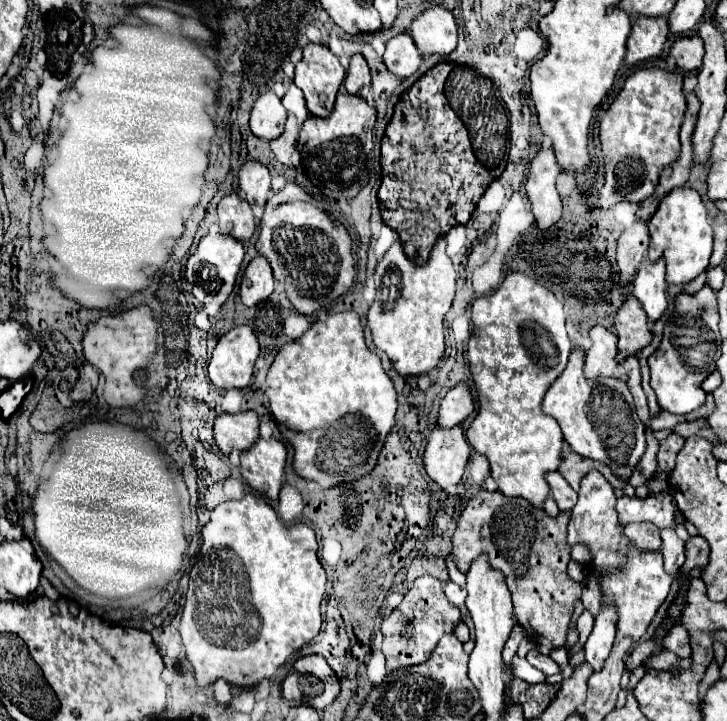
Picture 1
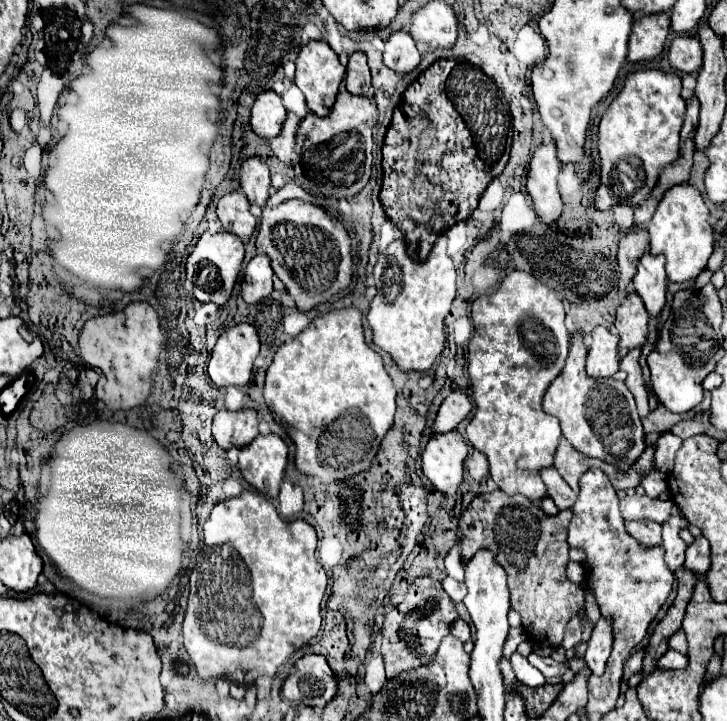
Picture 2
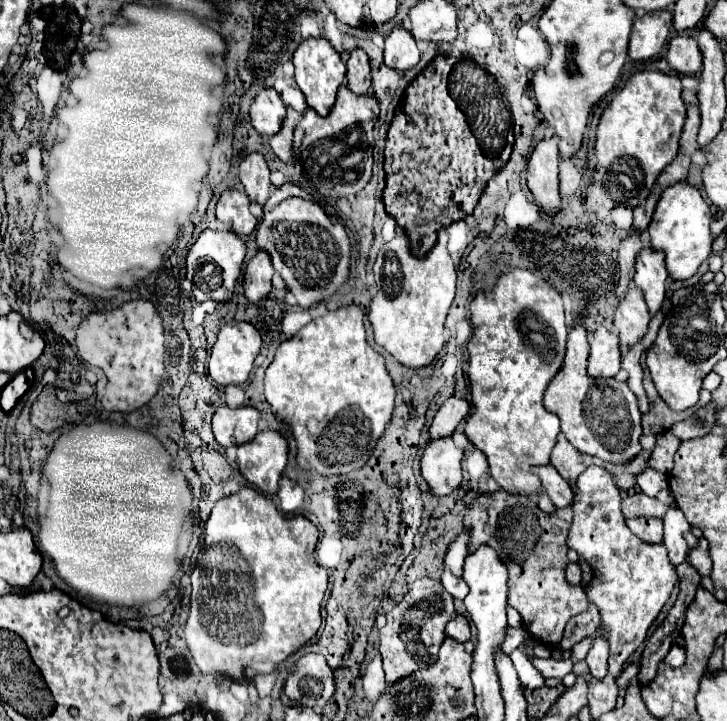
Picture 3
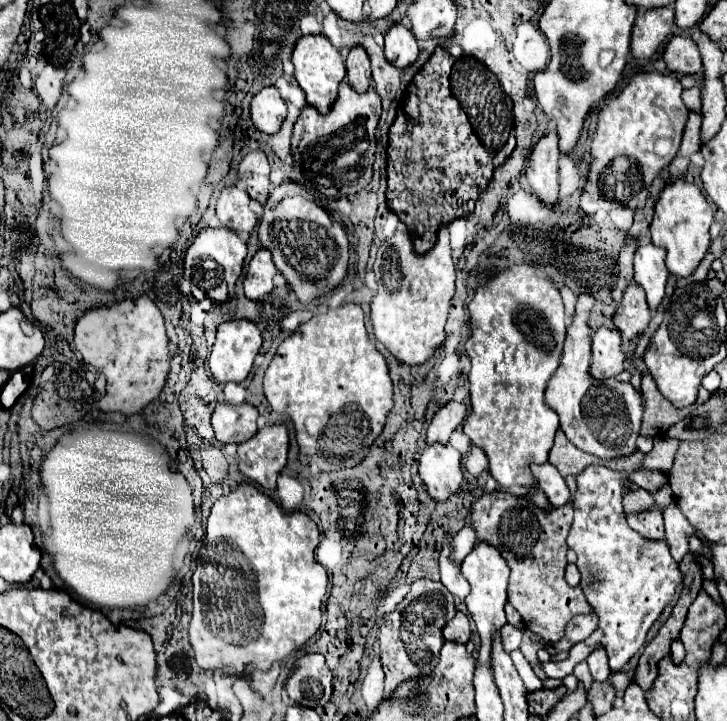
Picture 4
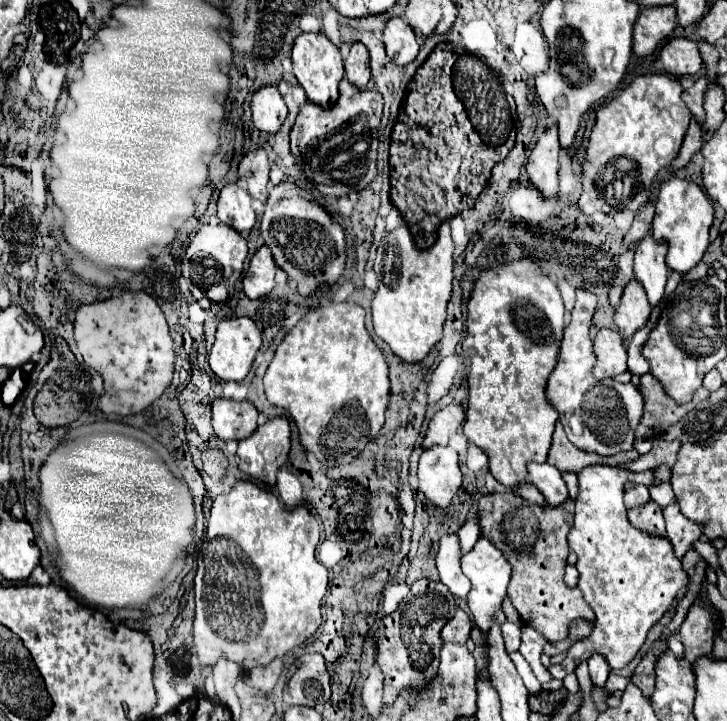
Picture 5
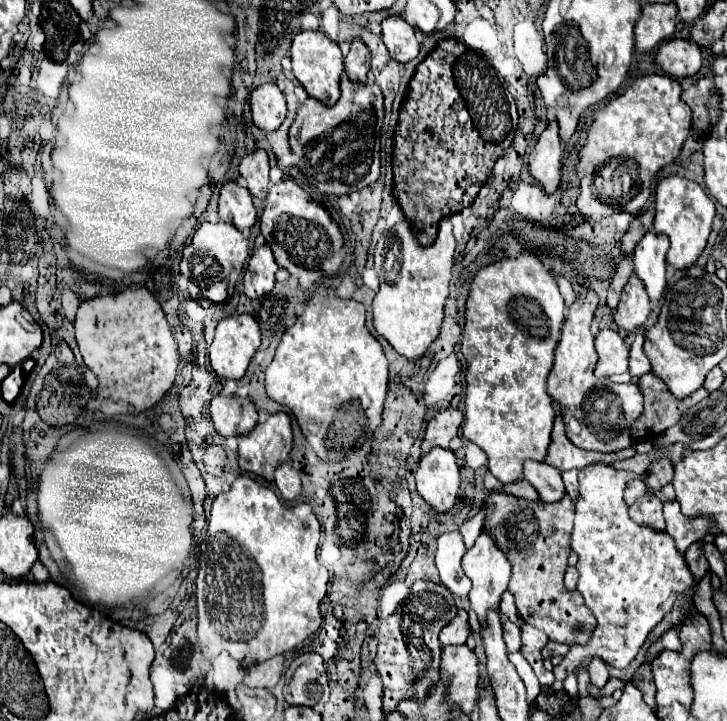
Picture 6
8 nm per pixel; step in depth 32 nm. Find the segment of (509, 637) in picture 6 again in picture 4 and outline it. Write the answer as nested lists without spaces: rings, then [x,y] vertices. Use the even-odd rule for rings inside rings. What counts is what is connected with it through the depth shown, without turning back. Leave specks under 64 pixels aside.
[[[506,624],[504,630],[502,630],[502,642],[504,642],[504,650],[510,654],[512,650],[516,650],[520,646],[520,640],[522,640],[522,630],[512,626],[512,624]]]

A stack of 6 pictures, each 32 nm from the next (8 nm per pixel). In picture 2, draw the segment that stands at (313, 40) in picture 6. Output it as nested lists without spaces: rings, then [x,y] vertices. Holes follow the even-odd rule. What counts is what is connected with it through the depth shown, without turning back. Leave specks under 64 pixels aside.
[[[310,40],[300,48],[300,52],[296,56],[296,78],[294,78],[294,82],[304,92],[306,104],[316,116],[328,116],[330,114],[334,100],[336,100],[338,86],[342,84],[344,76],[346,76],[346,68],[342,66],[342,62],[338,60],[338,54],[330,48],[328,42]]]

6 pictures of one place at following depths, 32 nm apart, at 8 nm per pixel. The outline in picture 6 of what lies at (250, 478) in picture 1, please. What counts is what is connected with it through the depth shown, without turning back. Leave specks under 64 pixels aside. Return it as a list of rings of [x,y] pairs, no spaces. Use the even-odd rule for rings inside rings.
[[[286,412],[268,414],[264,422],[258,422],[248,434],[238,436],[238,462],[240,468],[258,476],[264,476],[266,480],[274,478],[274,470],[286,462],[288,454],[292,450],[292,428],[290,428],[290,416]]]

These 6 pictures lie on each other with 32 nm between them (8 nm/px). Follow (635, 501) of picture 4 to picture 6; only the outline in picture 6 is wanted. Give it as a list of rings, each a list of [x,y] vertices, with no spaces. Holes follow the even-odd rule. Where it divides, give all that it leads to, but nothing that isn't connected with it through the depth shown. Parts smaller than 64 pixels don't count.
[[[630,480],[626,484],[626,490],[624,490],[624,500],[626,504],[632,504],[636,498],[640,498],[642,494],[646,492],[646,486],[640,482],[640,480]]]

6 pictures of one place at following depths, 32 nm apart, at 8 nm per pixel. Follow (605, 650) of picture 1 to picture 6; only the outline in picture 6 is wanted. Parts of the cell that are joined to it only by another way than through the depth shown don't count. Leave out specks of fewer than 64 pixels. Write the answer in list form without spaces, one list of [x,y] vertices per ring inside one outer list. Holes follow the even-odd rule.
[[[594,658],[594,660],[592,660],[588,672],[590,672],[590,682],[592,682],[596,688],[604,688],[604,684],[606,684],[608,678],[610,678],[610,676],[608,676],[608,666],[606,666],[600,658]]]

